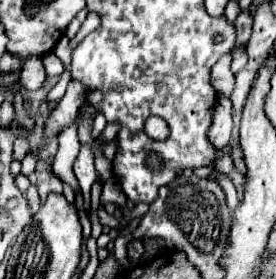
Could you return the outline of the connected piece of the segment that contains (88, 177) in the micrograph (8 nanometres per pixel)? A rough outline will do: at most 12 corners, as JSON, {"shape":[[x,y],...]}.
{"shape":[[82,145],[73,171],[91,212],[90,191],[98,173],[89,145]]}

